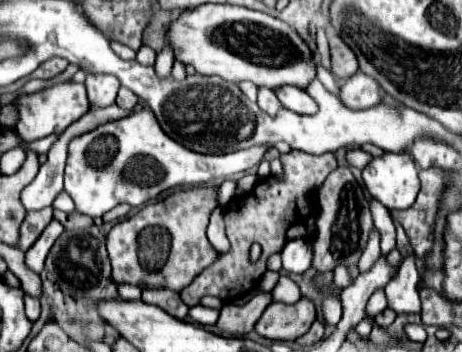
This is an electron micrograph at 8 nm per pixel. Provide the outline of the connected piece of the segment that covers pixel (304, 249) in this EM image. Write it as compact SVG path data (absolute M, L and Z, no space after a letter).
M286 242L284 250L280 252L282 256L282 268L290 274L304 274L310 268L310 258L312 258L312 248L308 242Z

